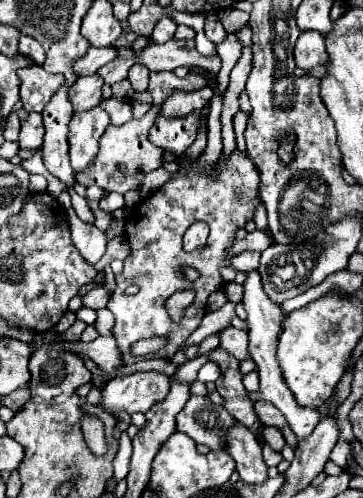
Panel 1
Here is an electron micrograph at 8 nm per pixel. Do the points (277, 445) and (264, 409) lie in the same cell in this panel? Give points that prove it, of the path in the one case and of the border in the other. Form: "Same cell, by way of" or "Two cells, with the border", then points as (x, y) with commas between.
Two cells, with the border (265, 428), (269, 426), (274, 426), (276, 429), (279, 429), (279, 432), (283, 434), (283, 438), (286, 442), (286, 445)

